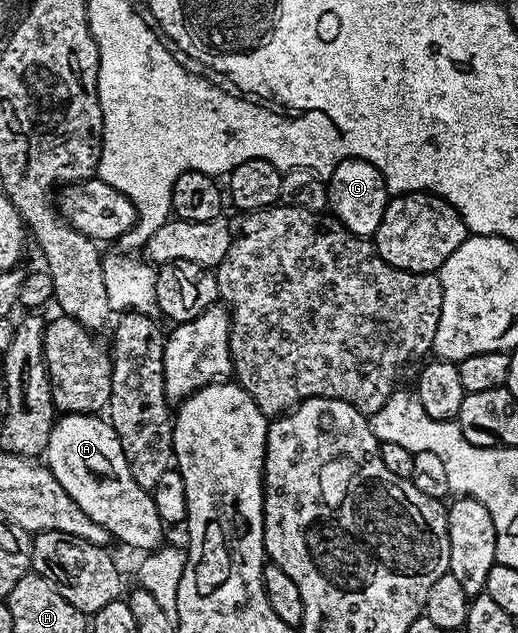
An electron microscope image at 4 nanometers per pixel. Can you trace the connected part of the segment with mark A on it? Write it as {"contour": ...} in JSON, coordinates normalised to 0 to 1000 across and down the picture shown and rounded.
{"contour":[[[129,654],[102,668],[102,681],[83,719],[95,744],[122,765],[129,784],[197,831],[212,847],[270,872],[293,872],[313,861],[320,833],[299,809],[295,782],[253,752],[226,684],[201,659]]]}

